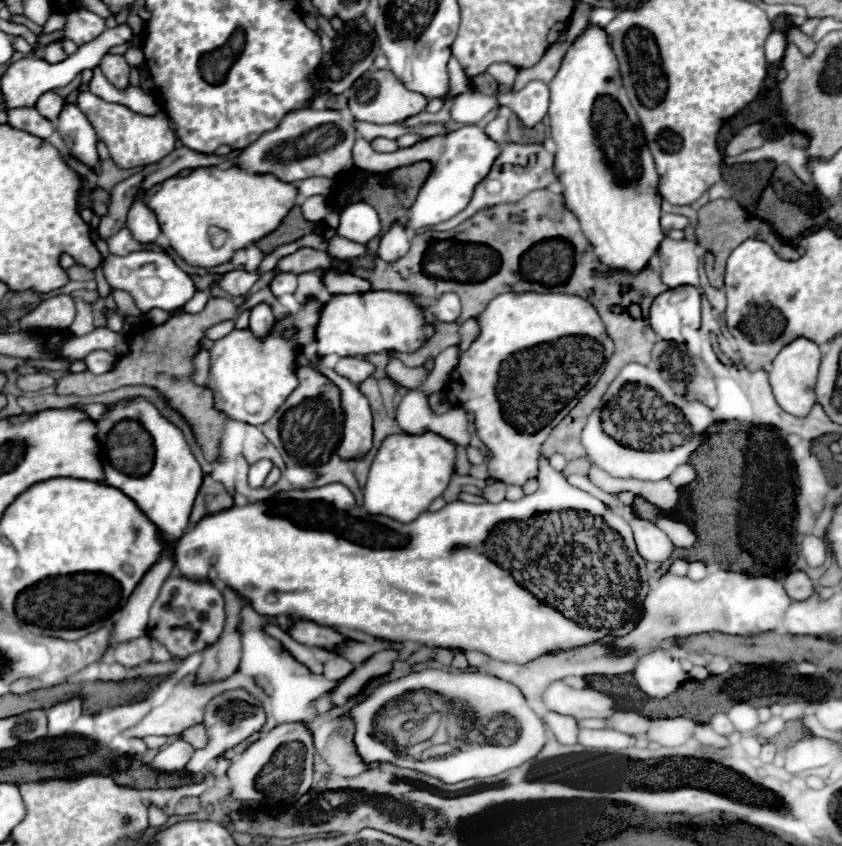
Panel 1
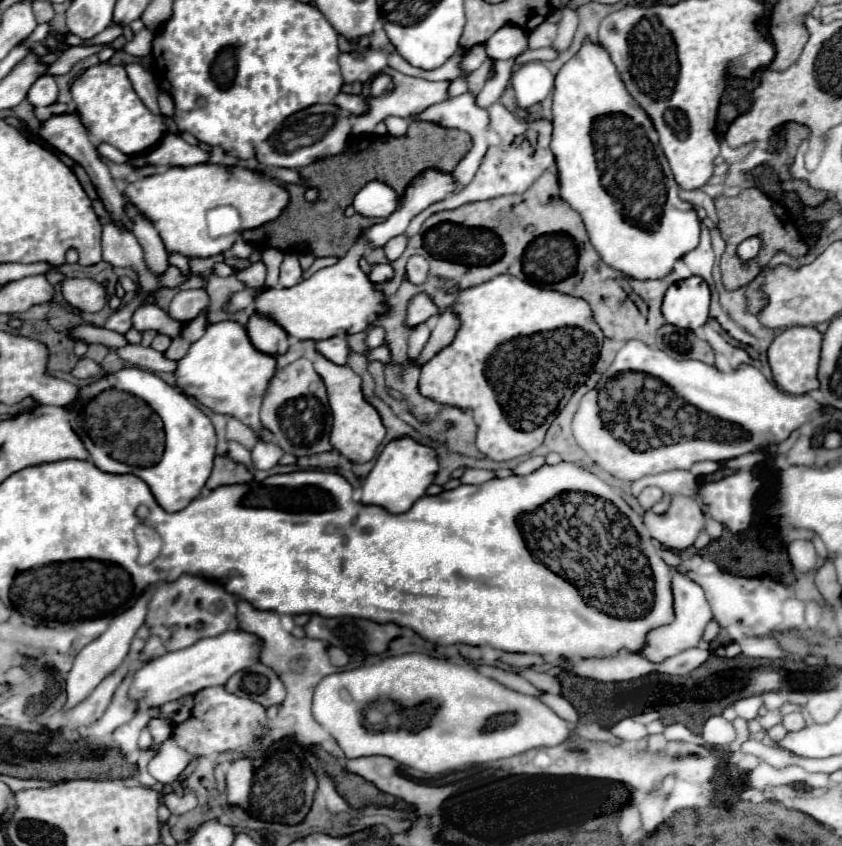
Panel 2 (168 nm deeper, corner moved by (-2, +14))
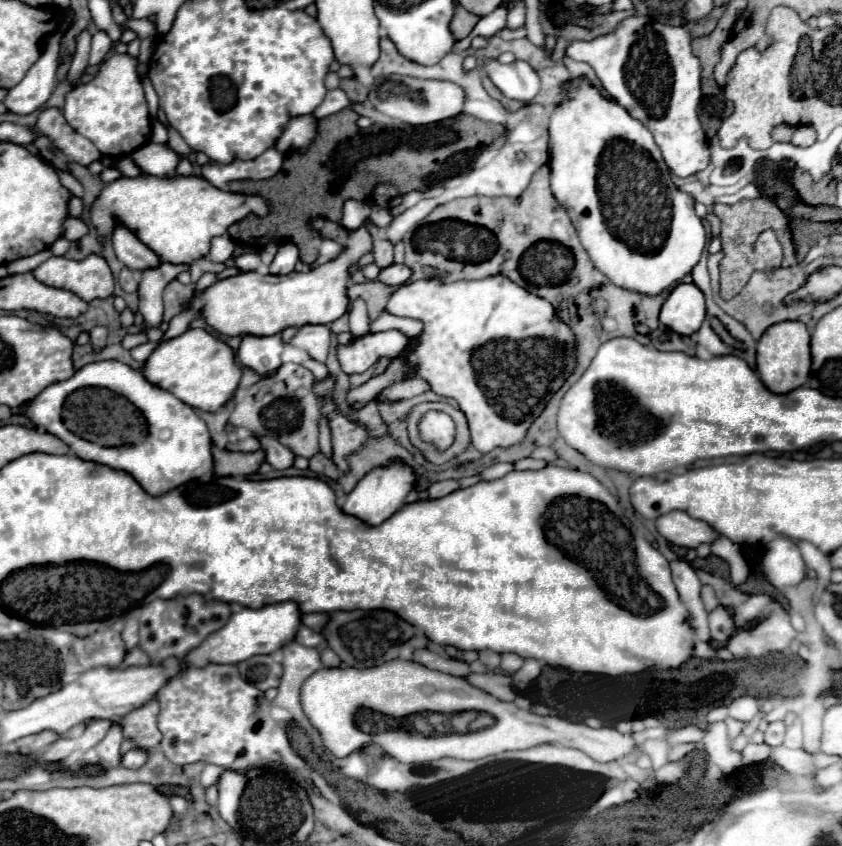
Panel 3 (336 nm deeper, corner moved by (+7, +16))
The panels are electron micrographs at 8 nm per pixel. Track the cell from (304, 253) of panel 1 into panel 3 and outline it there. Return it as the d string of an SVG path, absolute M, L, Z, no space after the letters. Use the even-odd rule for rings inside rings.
M245 252L241 256L237 256L237 266L243 270L243 272L249 272L249 270L255 270L255 252Z

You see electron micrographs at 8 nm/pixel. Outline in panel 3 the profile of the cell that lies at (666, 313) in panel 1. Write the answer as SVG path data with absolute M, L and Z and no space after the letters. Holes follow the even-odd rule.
M679 284L673 288L661 308L659 320L677 334L691 336L705 320L705 300L695 284Z

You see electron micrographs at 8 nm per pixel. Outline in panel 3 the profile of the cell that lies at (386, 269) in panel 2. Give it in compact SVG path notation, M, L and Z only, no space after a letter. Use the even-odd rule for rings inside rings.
M393 264L393 266L387 266L385 270L381 270L379 280L389 286L403 286L411 278L411 274L413 274L413 270L409 266Z

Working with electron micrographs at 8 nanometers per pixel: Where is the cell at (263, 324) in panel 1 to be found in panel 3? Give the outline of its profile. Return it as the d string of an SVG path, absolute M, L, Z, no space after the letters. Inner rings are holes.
M277 334L243 336L237 358L245 368L251 368L261 376L273 376L273 372L277 372L277 368L281 366L281 352L283 352L283 340Z

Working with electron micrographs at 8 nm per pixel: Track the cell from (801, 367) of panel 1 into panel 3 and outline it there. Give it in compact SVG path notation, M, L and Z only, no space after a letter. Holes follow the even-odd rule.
M781 322L767 328L757 344L757 372L763 384L775 392L785 394L793 388L799 388L807 382L811 370L811 352L809 352L809 330L803 322Z

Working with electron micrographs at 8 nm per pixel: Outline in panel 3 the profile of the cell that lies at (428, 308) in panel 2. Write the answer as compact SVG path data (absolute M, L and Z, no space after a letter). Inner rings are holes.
M497 274L485 280L459 280L459 282L441 282L437 278L415 280L411 284L399 286L387 304L387 310L395 316L407 316L423 322L423 330L417 336L413 348L413 338L397 330L387 332L367 332L359 338L353 338L349 344L337 346L337 360L345 374L359 374L371 368L377 360L403 360L407 366L405 378L413 378L413 366L417 376L427 380L431 390L455 398L459 408L467 414L471 428L471 444L487 454L493 448L507 448L519 444L525 438L525 432L533 420L543 412L549 398L563 386L565 378L575 368L575 338L567 324L563 324L553 306L517 286L509 278Z

